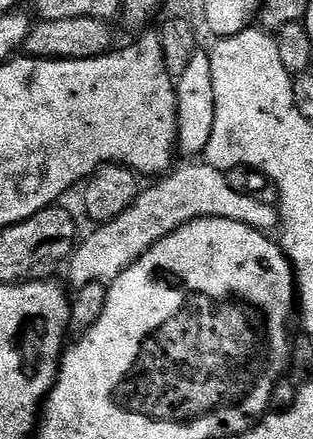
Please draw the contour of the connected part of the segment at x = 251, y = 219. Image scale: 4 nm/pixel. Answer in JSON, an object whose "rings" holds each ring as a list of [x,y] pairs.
{"rings":[[[187,163],[174,168],[168,175],[162,176],[156,185],[151,185],[140,192],[139,197],[125,211],[109,223],[92,228],[87,238],[78,242],[77,248],[69,258],[71,281],[75,287],[91,284],[94,281],[110,283],[144,257],[161,239],[175,233],[185,223],[202,217],[213,219],[233,219],[245,223],[260,231],[278,230],[281,222],[275,205],[266,205],[257,199],[249,199],[233,187],[229,187],[226,172],[206,163]]]}

